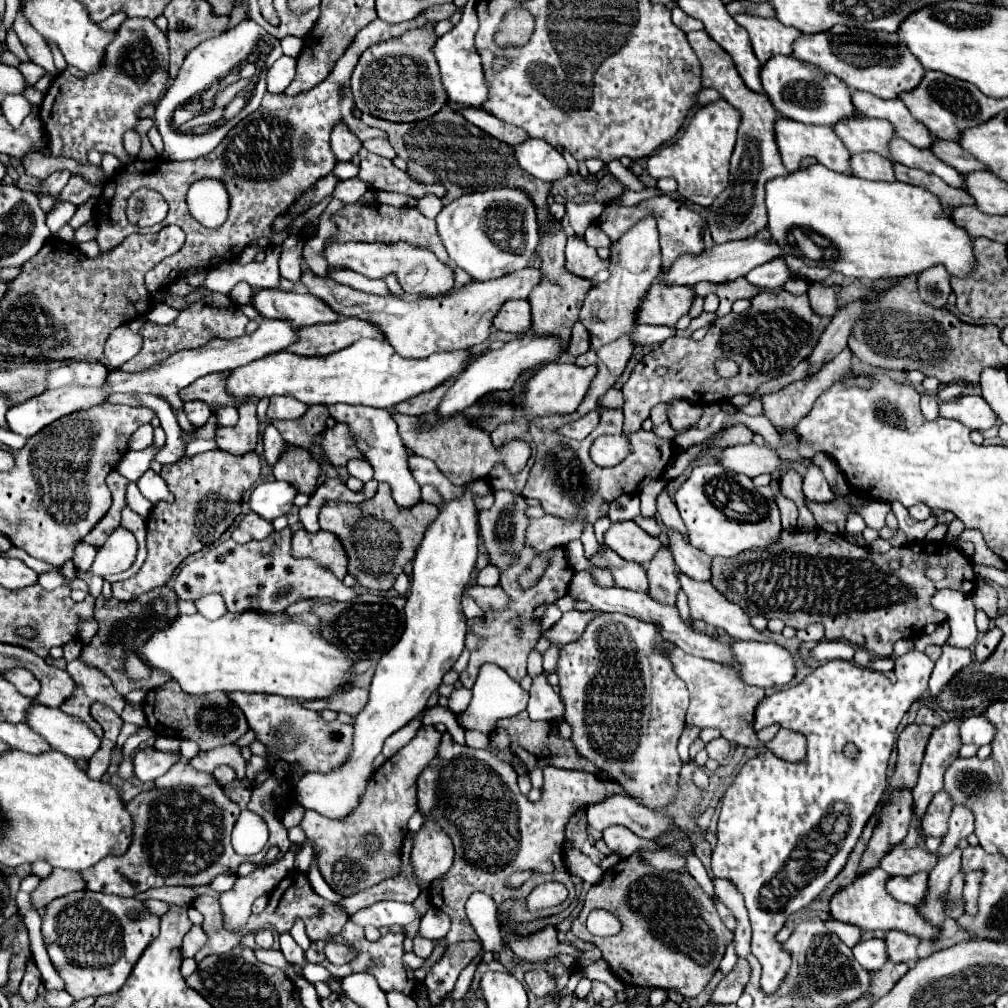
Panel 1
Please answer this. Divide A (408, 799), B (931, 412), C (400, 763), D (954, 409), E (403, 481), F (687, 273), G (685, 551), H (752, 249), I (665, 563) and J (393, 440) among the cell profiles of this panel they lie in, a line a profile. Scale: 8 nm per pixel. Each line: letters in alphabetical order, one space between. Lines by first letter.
A C
B
D
E J
F H
G
I

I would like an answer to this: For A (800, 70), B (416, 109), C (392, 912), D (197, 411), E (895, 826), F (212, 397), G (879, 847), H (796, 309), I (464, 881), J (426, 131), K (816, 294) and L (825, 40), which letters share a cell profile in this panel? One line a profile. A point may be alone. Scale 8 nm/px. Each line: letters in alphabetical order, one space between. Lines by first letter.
A
B
C
D
E G
F
H
I
J
K
L

